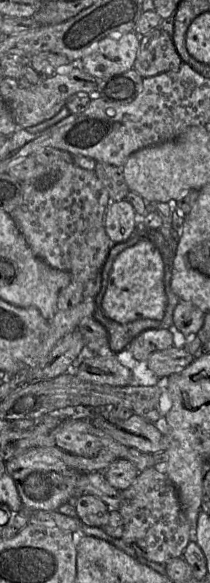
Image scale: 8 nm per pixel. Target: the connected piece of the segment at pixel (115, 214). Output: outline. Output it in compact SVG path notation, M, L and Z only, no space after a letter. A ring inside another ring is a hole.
M123 199L111 202L108 206L104 217L104 228L114 244L122 243L139 230L139 220L133 206Z

